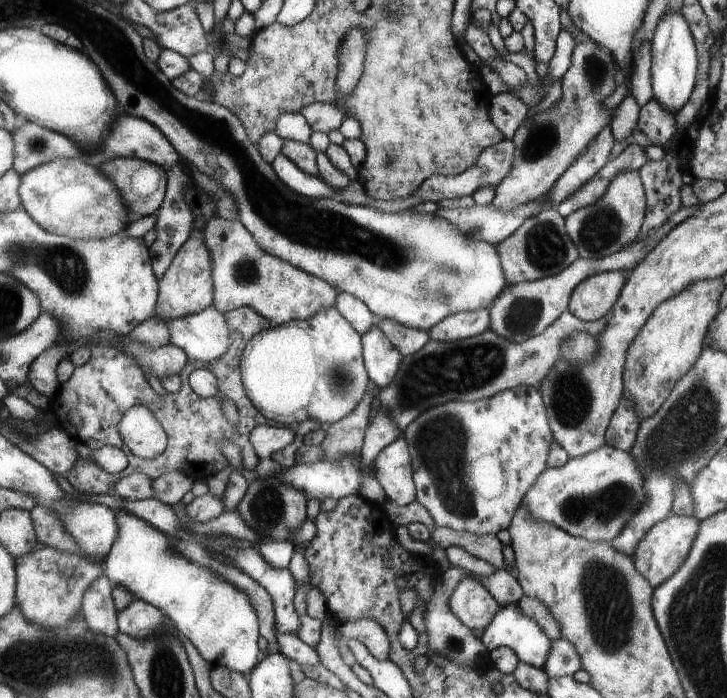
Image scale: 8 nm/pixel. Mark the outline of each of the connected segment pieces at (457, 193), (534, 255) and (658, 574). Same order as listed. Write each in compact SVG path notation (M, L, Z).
M509 134L504 140L486 147L480 157L476 157L475 163L468 169L464 169L457 175L432 175L429 176L411 195L419 201L432 201L437 203L442 199L455 199L472 195L482 186L496 188L503 178L513 169L515 146Z
M556 209L542 210L497 246L508 284L533 281L562 272L579 257L577 246L565 229L565 218Z
M672 512L668 518L657 522L652 529L646 531L645 537L642 537L636 545L632 557L637 570L645 575L654 588L668 577L672 577L674 571L683 565L686 557L689 556L689 550L692 549L694 537L697 536L700 526L701 521L696 517L679 516Z

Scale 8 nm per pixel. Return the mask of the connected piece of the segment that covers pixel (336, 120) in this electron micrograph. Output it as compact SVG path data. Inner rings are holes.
M315 103L302 107L300 113L311 126L313 131L328 134L331 130L340 128L346 118L337 103Z

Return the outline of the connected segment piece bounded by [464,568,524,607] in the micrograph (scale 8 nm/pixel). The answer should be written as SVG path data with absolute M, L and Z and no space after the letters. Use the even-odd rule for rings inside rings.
M498 568L494 571L494 574L491 574L490 577L486 578L484 578L482 575L468 573L467 571L464 572L467 574L468 577L478 579L484 585L484 588L488 589L488 592L490 592L490 594L495 597L495 599L498 601L498 604L502 607L506 605L518 605L520 599L524 596L522 587L517 581L514 573L509 573L506 569Z

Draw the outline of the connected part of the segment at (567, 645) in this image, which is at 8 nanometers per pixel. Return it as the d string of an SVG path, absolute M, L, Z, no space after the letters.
M562 638L552 641L548 658L542 668L549 677L565 677L582 669L581 656L571 642Z

